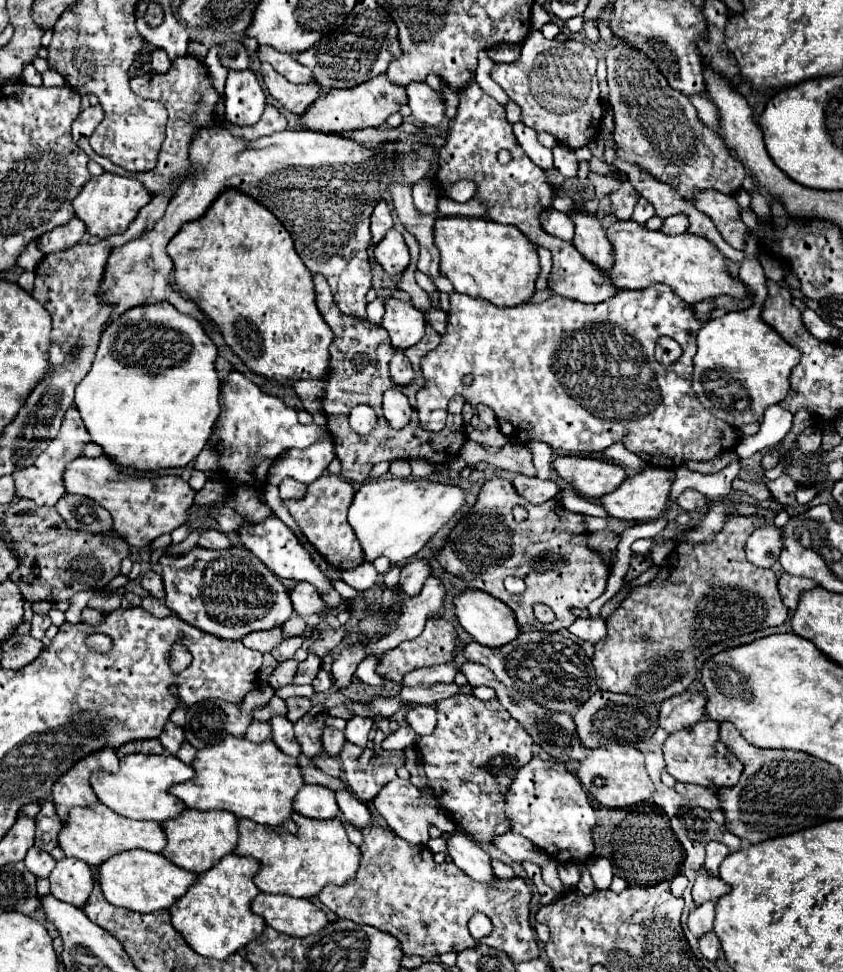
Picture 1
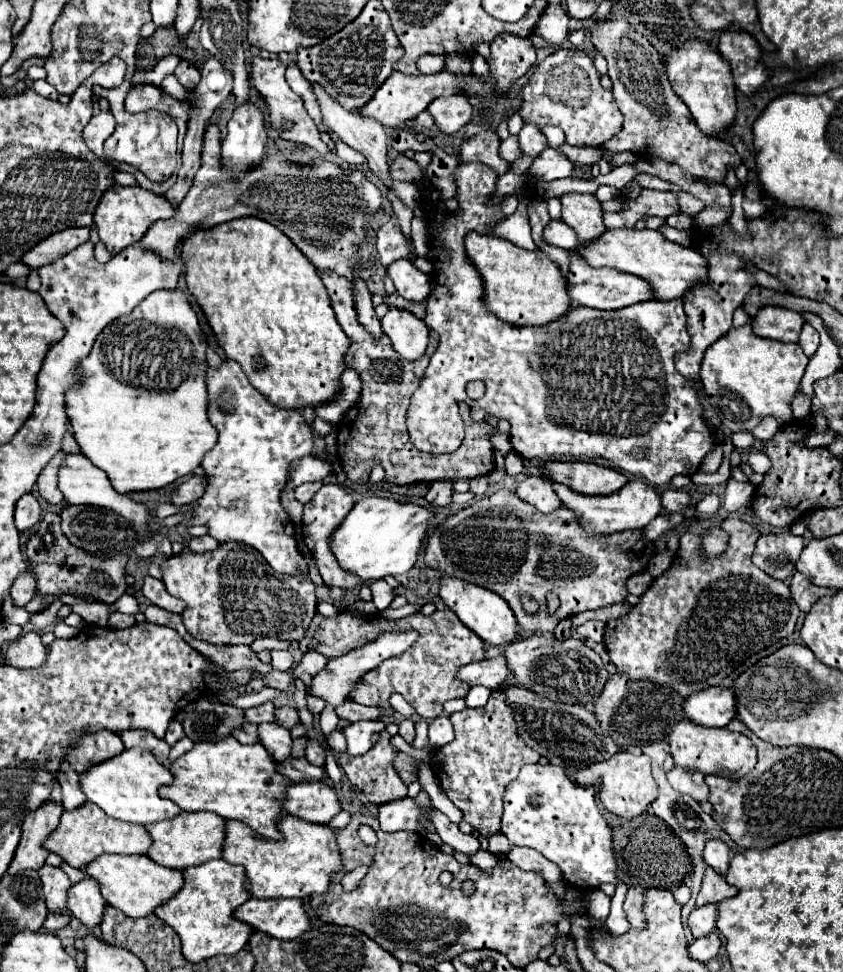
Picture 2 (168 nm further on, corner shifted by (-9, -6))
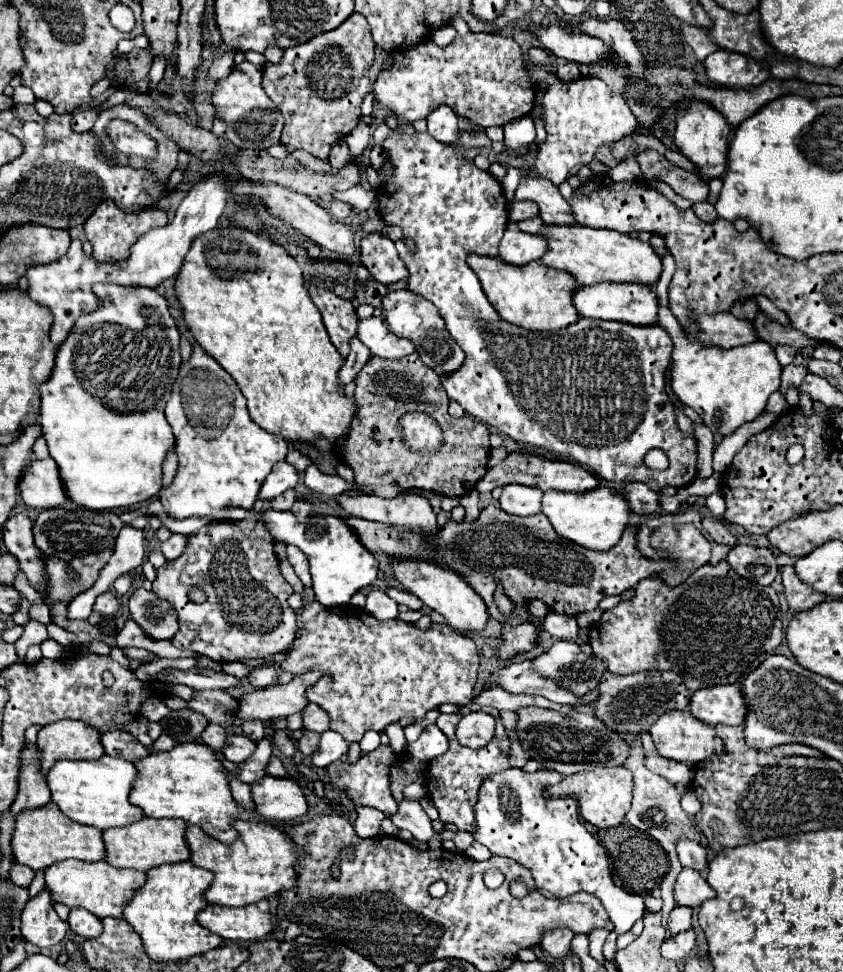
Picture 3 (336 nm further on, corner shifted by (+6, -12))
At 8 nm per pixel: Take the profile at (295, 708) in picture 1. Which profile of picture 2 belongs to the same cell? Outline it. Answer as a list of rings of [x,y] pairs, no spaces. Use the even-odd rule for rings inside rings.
[[[279,707],[275,711],[275,717],[277,717],[277,723],[287,729],[299,725],[299,711],[295,707]]]

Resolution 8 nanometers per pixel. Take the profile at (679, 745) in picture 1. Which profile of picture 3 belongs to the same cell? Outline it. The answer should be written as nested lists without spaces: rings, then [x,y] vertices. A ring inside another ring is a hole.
[[[672,711],[672,713],[664,713],[658,717],[658,721],[652,725],[650,735],[656,743],[656,751],[672,761],[680,761],[680,763],[700,763],[708,757],[712,757],[714,753],[722,753],[722,741],[716,737],[714,727],[704,725],[702,721],[696,721],[696,717],[692,717],[688,711]]]

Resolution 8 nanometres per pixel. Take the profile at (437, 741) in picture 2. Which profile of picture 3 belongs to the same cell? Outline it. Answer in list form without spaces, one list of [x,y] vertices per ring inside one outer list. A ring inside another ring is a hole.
[[[428,725],[424,733],[418,737],[418,741],[408,745],[408,753],[418,761],[430,761],[446,751],[448,751],[448,739],[436,725]]]

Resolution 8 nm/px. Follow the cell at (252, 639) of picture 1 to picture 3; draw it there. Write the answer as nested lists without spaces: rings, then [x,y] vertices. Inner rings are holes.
[[[224,663],[224,665],[222,665],[222,671],[234,675],[234,677],[238,677],[238,679],[242,679],[242,677],[248,675],[248,667],[242,665],[242,663]]]

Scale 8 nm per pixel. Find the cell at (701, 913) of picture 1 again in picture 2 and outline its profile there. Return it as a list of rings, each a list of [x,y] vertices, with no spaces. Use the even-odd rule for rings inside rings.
[[[703,905],[703,907],[697,907],[689,915],[687,923],[689,923],[693,937],[697,939],[715,931],[715,921],[717,921],[717,905]]]

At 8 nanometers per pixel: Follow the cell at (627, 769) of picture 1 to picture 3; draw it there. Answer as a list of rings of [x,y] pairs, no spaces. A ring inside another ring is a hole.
[[[598,767],[594,771],[564,777],[558,785],[546,787],[546,791],[550,797],[574,797],[584,821],[600,829],[610,829],[618,827],[626,817],[632,801],[632,785],[632,773],[626,767]]]

